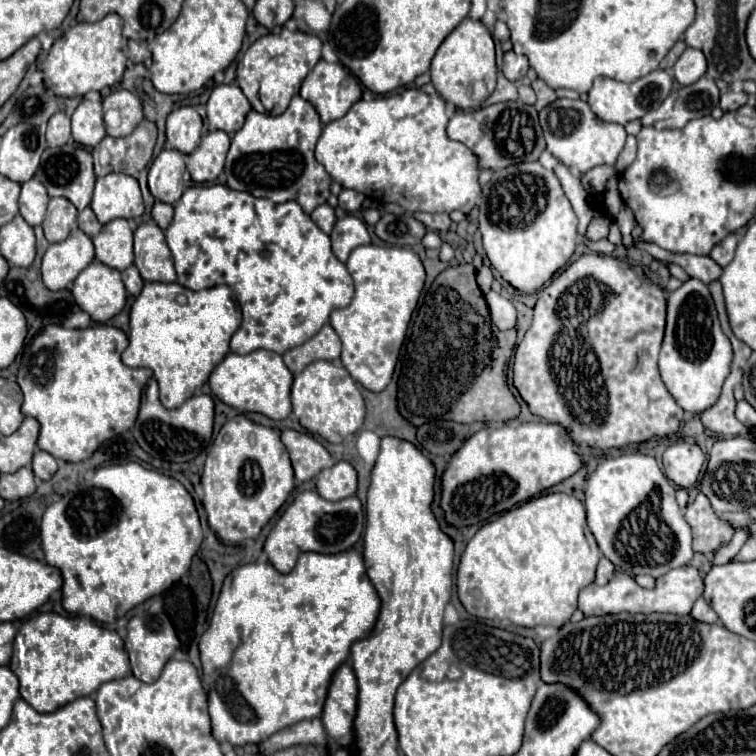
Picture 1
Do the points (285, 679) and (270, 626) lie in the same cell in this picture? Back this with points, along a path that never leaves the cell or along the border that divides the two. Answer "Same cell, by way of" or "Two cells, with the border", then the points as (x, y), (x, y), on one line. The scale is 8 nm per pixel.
Same cell, by way of (281, 668), (272, 665), (261, 652)

